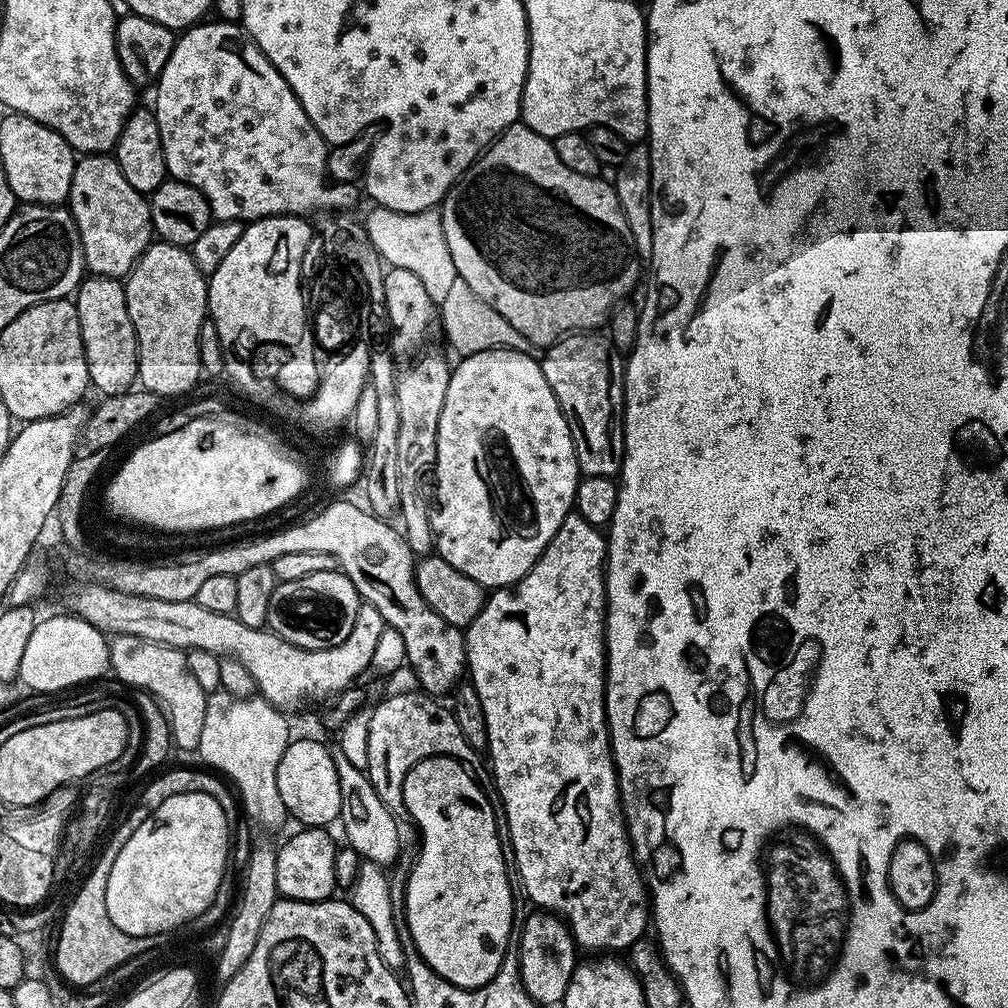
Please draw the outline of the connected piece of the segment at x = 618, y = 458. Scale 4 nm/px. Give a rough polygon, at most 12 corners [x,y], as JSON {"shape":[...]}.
{"shape":[[607,335],[556,341],[540,365],[584,476],[624,461],[624,366]]}

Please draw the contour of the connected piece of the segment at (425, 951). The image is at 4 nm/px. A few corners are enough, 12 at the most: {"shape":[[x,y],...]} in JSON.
{"shape":[[453,756],[404,779],[418,954],[481,988],[513,939],[497,809]]}

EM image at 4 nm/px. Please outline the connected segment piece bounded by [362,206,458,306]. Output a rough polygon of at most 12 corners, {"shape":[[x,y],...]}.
{"shape":[[369,207],[385,265],[410,270],[437,304],[457,280],[436,208]]}

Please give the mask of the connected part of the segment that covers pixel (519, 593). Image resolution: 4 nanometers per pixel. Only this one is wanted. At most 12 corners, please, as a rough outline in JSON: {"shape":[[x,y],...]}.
{"shape":[[570,514],[464,632],[510,852],[581,949],[650,924]]}

